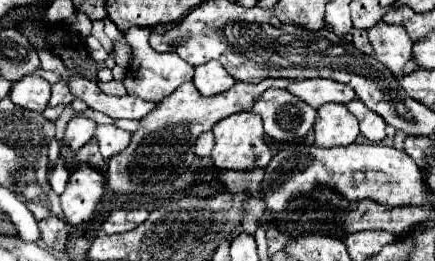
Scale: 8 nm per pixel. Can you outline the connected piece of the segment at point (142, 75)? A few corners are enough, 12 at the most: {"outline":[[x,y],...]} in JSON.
{"outline":[[147,27],[125,35],[133,61],[123,81],[129,95],[159,103],[193,67],[175,53],[151,49]]}

